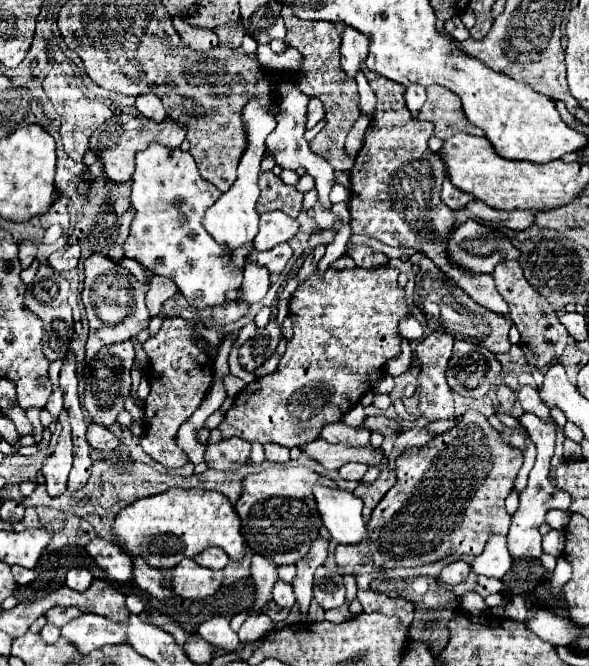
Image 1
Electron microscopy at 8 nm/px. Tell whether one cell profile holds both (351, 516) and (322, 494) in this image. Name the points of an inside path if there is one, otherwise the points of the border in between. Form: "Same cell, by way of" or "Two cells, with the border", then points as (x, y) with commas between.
Same cell, by way of (336, 508)

